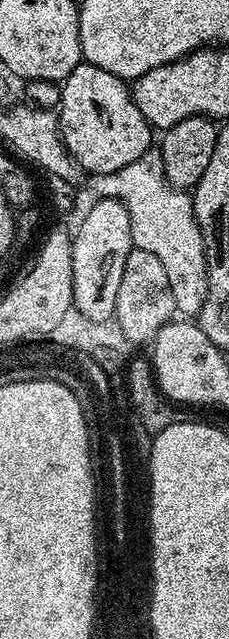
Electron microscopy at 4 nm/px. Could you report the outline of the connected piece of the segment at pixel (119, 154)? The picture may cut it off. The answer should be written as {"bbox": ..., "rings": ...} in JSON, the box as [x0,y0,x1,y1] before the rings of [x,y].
{"bbox":[58,61,154,175],"rings":[[[81,61],[69,73],[60,88],[60,106],[58,108],[60,121],[60,136],[81,172],[93,175],[115,175],[118,169],[130,165],[130,161],[138,161],[142,153],[146,153],[153,146],[152,135],[154,128],[148,124],[146,117],[134,105],[132,92],[125,80],[114,77],[114,73],[106,73],[106,69],[98,69],[98,65],[90,65]]]}

